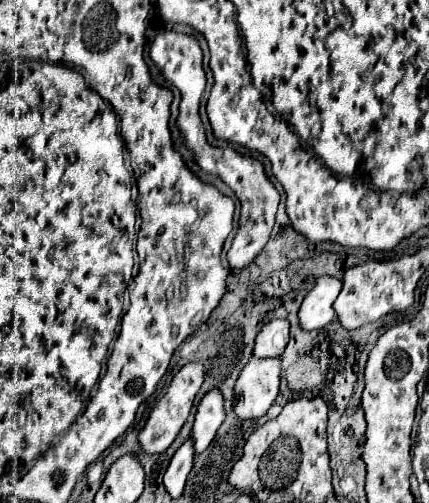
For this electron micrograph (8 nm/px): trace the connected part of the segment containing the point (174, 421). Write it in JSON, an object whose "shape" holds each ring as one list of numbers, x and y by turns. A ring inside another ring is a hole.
{"shape":[[188,363,188,365,184,365,184,367,174,375,168,393,156,403,156,407,152,409,152,413,150,413,150,417,148,417,148,421,146,421,146,425,144,425,144,427,140,429,140,433,138,433,140,451,142,451,144,455,160,455,160,453,164,453,164,451,172,445,172,441,176,439,176,435,180,433,184,421,186,421,188,415,190,415,194,397,196,397,196,393,198,393,198,389,200,389,200,385,202,385,202,381,204,381,204,369,202,369,200,363]]}

